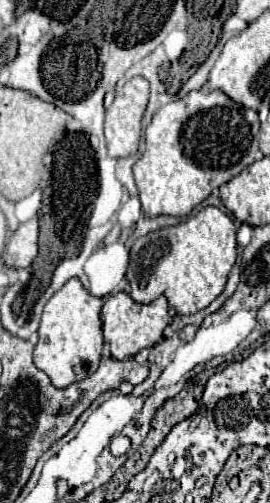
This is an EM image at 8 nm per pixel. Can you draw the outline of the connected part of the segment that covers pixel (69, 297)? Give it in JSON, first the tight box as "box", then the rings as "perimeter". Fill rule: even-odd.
{"box":[33,278,103,388],"perimeter":[[[71,278],[43,308],[43,318],[39,326],[39,342],[33,352],[33,364],[43,370],[53,386],[67,388],[81,378],[87,378],[97,370],[103,350],[101,334],[101,312],[103,300],[91,296],[77,278]]]}

